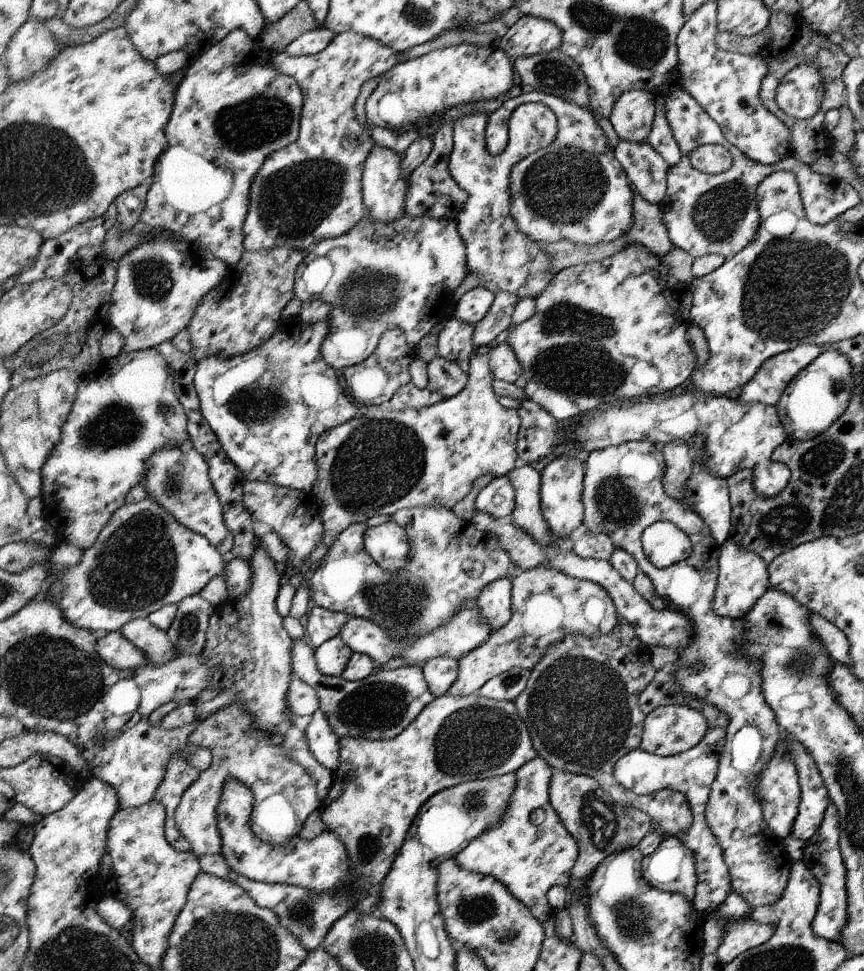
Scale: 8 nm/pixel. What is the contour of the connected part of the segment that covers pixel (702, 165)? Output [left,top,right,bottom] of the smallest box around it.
[689,144,733,175]

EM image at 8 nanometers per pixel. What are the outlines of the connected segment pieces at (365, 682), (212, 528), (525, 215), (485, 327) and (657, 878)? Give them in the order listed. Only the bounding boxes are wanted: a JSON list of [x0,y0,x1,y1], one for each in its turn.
[[291,639,436,740],[143,438,235,557],[484,91,636,246],[473,292,520,348],[641,836,698,902]]

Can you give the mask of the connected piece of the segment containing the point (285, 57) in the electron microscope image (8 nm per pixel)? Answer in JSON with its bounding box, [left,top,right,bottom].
[243,31,402,253]

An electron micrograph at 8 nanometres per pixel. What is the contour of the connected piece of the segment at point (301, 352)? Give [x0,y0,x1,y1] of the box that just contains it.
[195,316,356,492]

